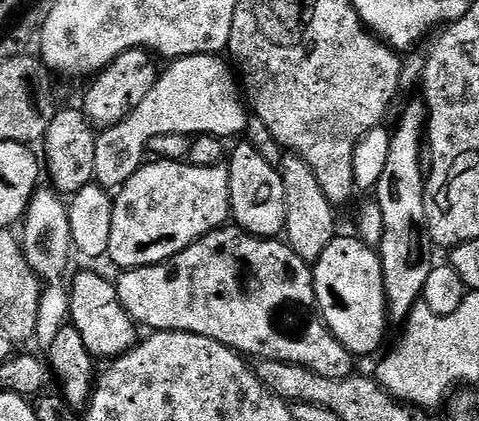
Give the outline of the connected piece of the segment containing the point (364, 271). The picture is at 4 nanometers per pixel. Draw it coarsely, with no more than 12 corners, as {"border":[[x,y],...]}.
{"border":[[337,236],[313,263],[315,305],[353,356],[389,327],[378,249]]}

